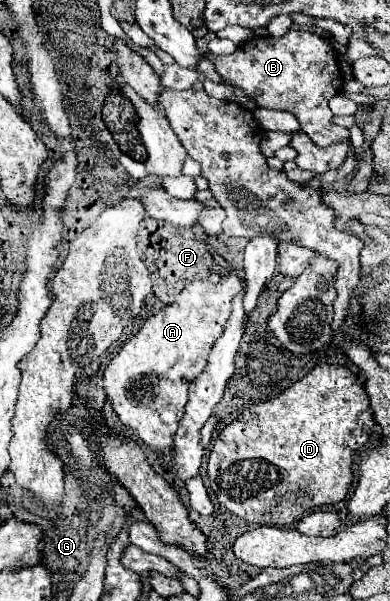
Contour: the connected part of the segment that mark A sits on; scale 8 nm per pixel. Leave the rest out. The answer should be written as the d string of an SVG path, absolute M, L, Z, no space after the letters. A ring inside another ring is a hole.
M236 272L224 276L220 284L212 284L208 280L190 282L170 306L150 316L146 324L138 330L138 334L130 338L106 366L104 370L106 396L112 400L112 408L118 414L124 428L128 430L128 434L138 438L138 442L142 442L146 448L156 452L174 448L174 436L186 412L184 406L188 400L188 388L192 380L198 376L198 372L202 372L202 368L206 366L206 358L212 352L214 342L222 336L224 324L232 312L232 298L240 292L240 288L242 284Z

